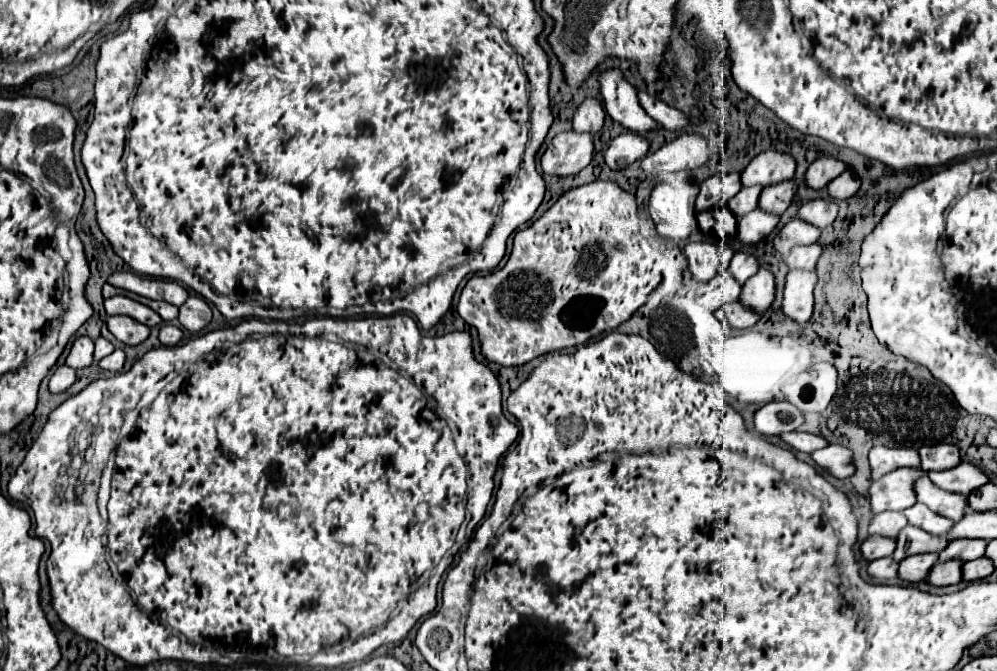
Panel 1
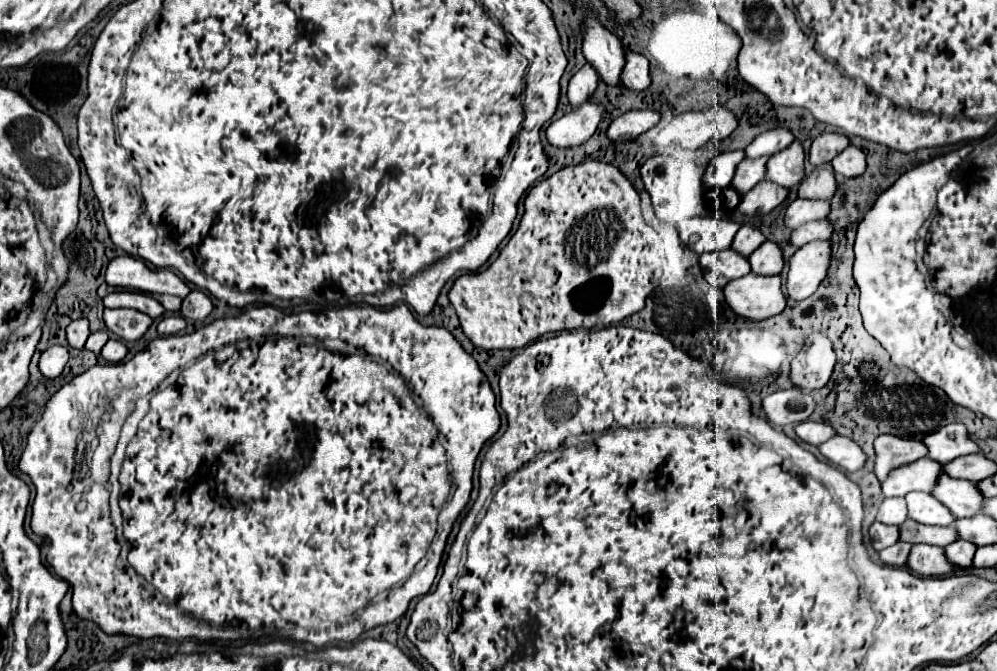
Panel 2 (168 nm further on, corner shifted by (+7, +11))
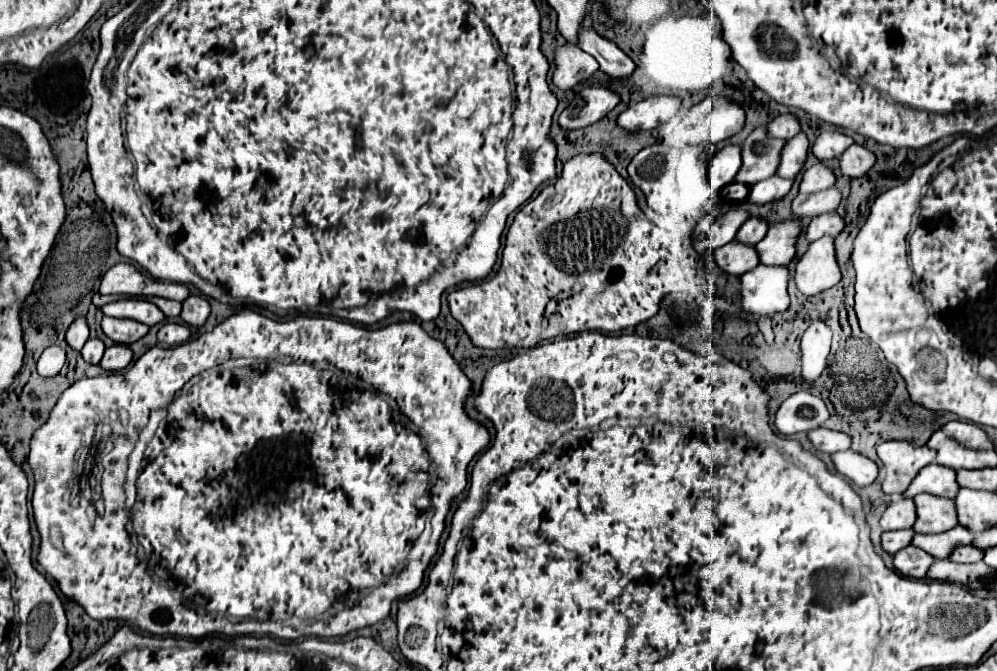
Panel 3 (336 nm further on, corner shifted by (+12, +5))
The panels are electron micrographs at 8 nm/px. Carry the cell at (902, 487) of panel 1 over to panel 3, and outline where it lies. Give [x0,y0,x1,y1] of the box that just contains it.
[902,463,958,499]

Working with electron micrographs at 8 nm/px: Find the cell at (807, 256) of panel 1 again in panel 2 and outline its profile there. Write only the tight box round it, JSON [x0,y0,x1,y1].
[791,219,833,247]

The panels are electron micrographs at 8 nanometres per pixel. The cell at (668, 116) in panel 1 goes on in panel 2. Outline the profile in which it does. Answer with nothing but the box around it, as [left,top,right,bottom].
[621,51,651,91]

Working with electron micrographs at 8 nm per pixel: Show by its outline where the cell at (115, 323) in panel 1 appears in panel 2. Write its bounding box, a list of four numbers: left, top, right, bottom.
[103,309,153,341]

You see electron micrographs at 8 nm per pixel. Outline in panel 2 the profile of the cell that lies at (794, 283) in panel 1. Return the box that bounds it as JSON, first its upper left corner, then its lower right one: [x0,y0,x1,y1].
[787,239,831,299]

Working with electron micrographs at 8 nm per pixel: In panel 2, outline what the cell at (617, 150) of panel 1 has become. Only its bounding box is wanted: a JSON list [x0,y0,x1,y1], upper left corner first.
[607,109,661,141]

